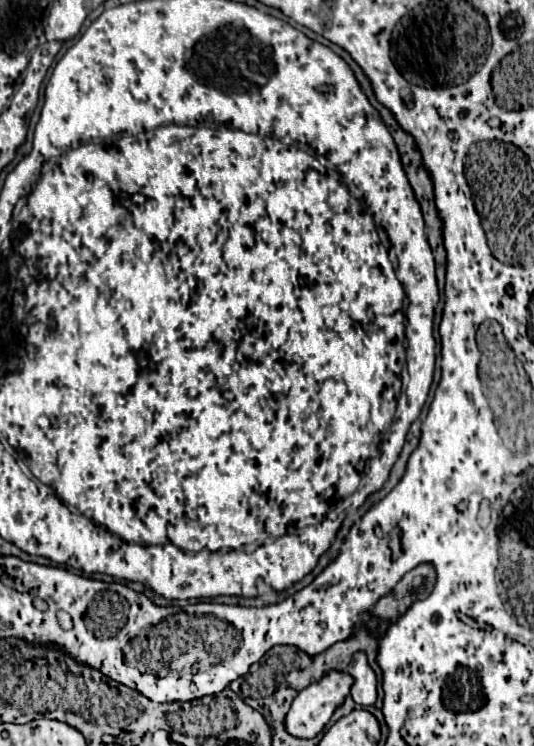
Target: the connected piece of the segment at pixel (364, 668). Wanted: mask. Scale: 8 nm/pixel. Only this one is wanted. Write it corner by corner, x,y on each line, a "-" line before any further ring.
363,653
353,655
353,659
347,667
347,673
353,677
349,697
361,707
373,705
377,699
377,677
375,677
373,669
367,665
367,659

